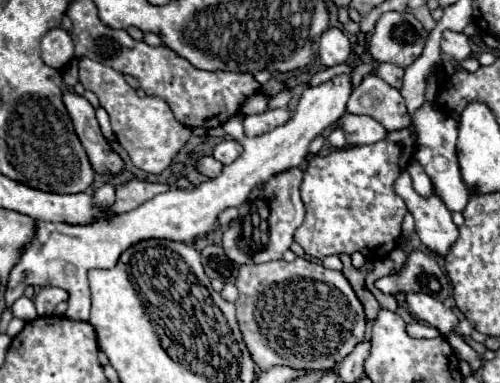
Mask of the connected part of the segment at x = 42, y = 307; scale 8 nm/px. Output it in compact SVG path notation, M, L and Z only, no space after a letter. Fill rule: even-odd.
M44 287L36 293L34 297L34 305L36 305L36 311L40 317L48 317L54 313L54 307L64 301L68 295L64 289L58 289L58 287Z

